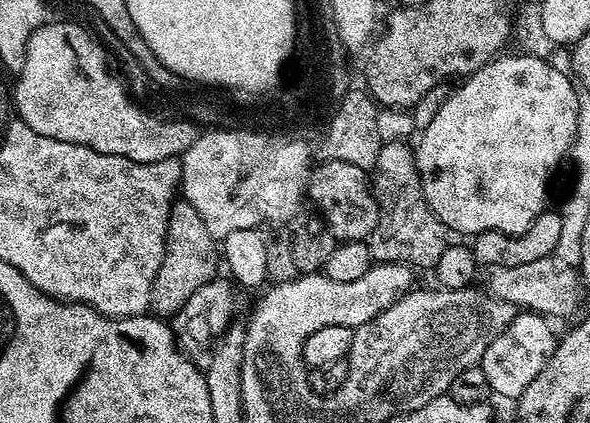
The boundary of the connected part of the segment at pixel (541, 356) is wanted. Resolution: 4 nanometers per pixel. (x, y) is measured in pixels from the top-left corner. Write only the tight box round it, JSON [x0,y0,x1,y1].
[481,313,557,400]

